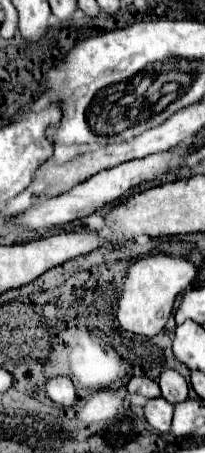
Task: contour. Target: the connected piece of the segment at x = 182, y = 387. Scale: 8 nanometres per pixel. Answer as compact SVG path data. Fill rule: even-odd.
M164 370L158 384L162 390L162 398L166 398L170 404L178 404L188 398L188 384L176 370Z

